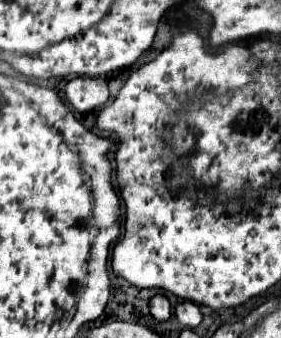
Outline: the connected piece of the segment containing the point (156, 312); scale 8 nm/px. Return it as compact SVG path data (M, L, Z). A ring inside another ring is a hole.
M154 295L150 299L148 307L150 307L150 313L152 313L152 317L156 321L166 321L170 317L170 303L168 303L168 299L164 295Z

